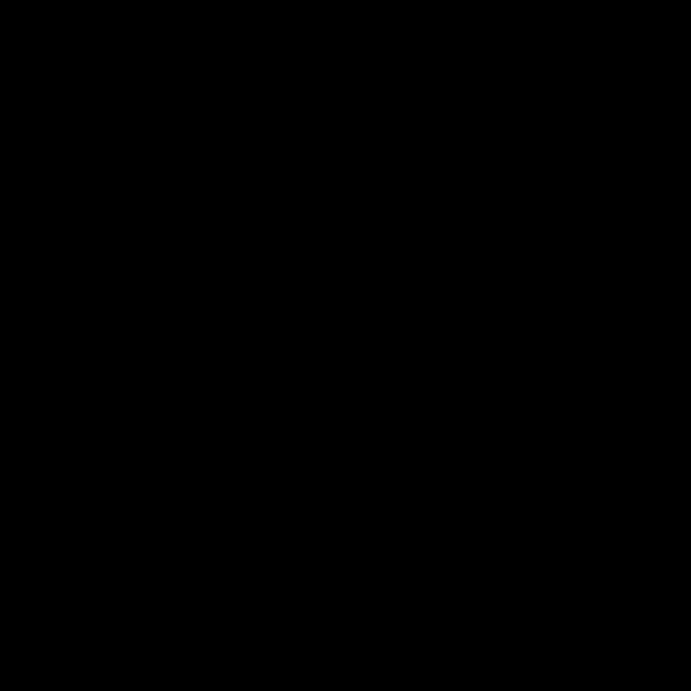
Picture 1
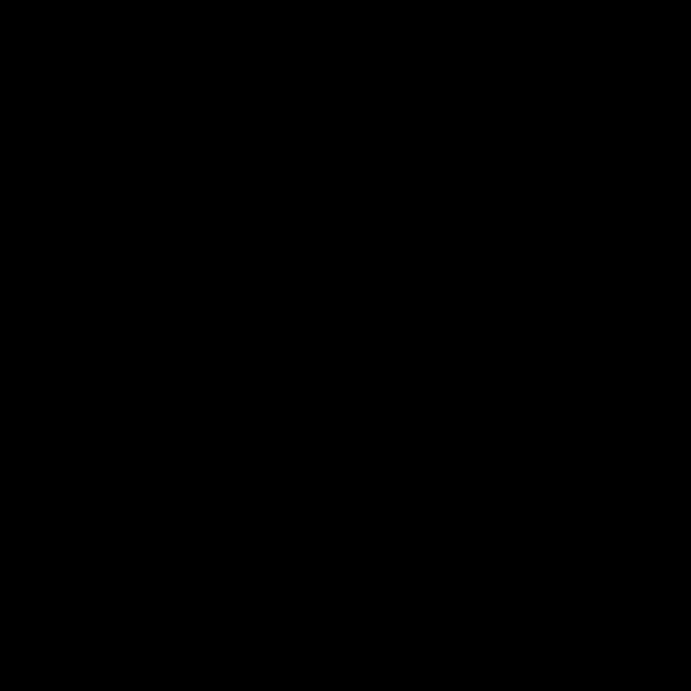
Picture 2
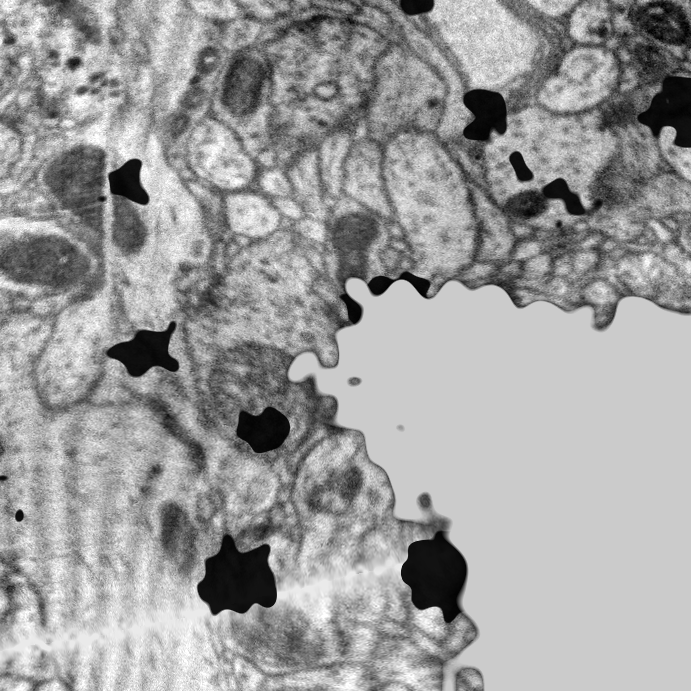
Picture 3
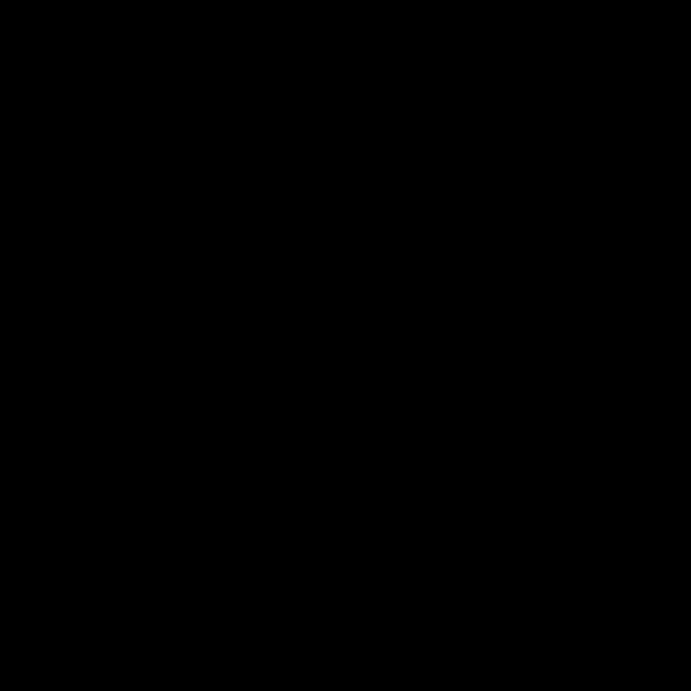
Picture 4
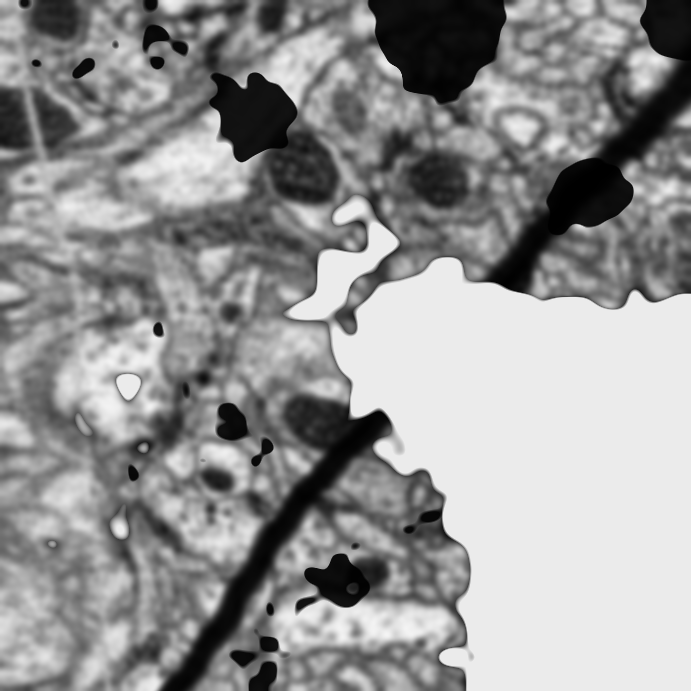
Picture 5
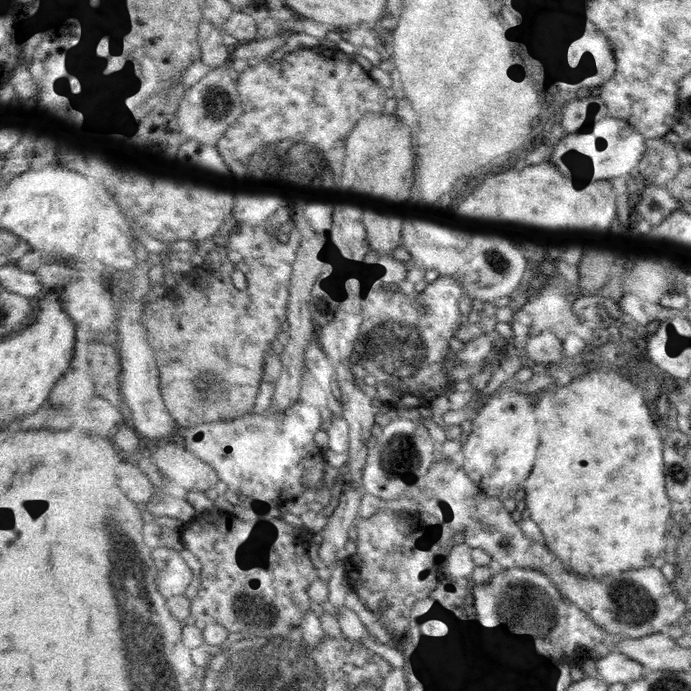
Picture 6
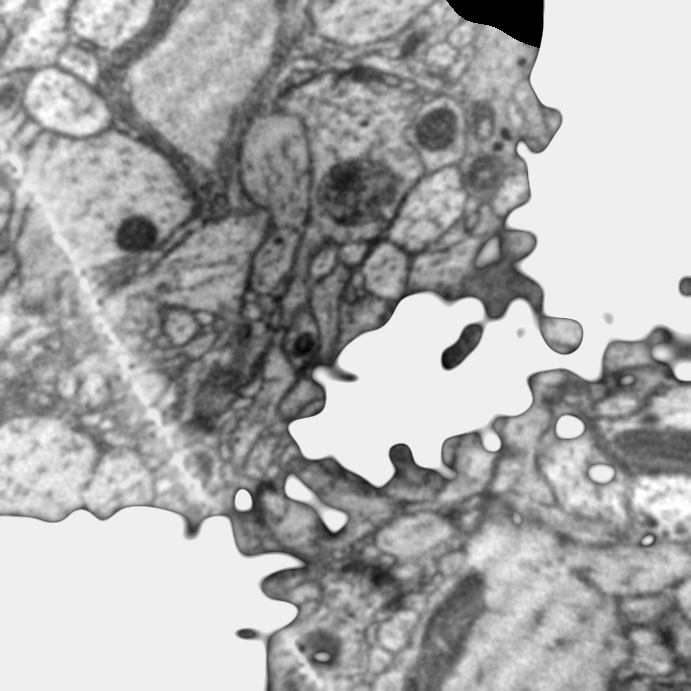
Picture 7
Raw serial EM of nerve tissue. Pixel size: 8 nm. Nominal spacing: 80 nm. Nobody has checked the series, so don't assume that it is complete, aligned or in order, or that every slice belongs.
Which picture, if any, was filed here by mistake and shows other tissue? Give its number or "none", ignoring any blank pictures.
5

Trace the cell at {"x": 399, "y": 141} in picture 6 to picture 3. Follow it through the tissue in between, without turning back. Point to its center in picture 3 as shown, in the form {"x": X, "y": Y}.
{"x": 407, "y": 94}

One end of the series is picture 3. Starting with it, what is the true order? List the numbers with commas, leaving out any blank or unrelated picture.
3, 7, 6

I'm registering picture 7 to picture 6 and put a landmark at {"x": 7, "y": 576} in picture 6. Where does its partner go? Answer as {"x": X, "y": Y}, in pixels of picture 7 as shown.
{"x": 563, "y": 680}

